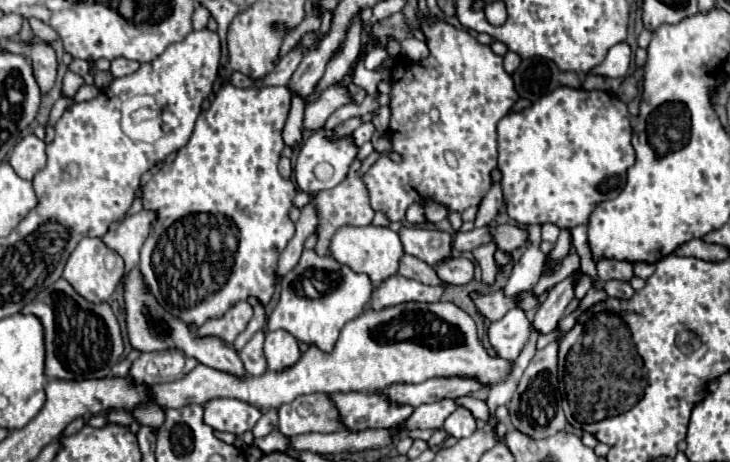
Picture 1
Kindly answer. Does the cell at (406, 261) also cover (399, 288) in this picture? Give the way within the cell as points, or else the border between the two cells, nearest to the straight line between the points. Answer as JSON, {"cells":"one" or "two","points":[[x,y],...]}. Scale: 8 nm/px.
{"cells":"two","points":[[398,274],[401,274],[404,278],[421,281],[421,283],[426,283],[427,285],[443,284]]}

